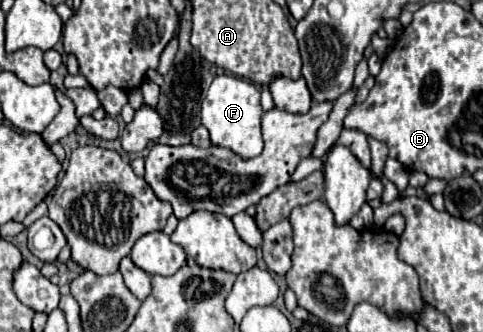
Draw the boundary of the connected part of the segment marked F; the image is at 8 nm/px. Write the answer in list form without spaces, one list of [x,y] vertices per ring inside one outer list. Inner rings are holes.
[[[219,75],[213,79],[201,107],[201,123],[211,133],[211,143],[229,147],[243,159],[257,157],[263,151],[261,139],[261,91],[247,79],[235,75]]]

